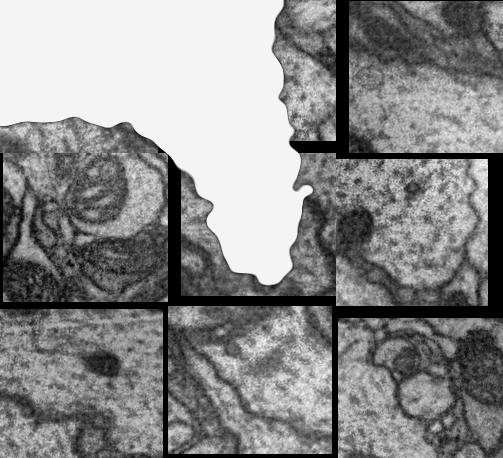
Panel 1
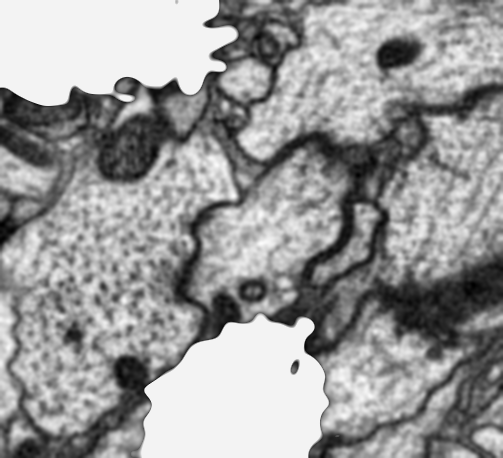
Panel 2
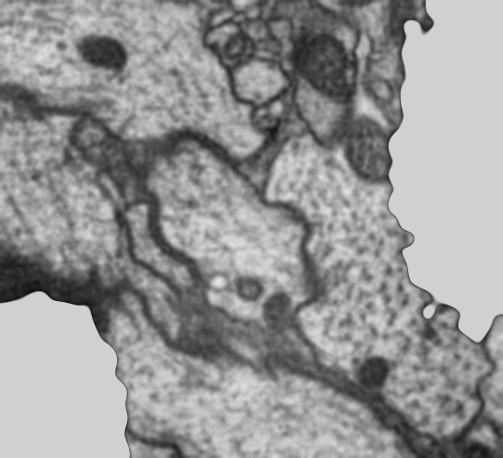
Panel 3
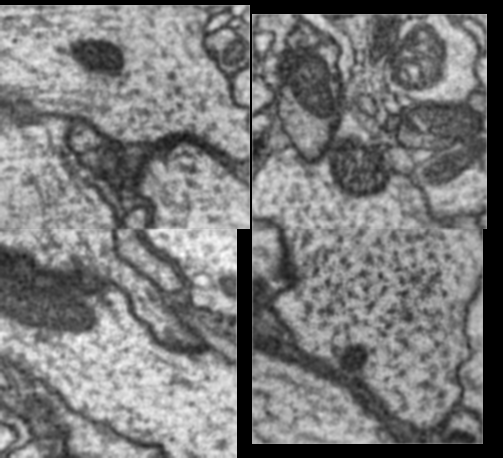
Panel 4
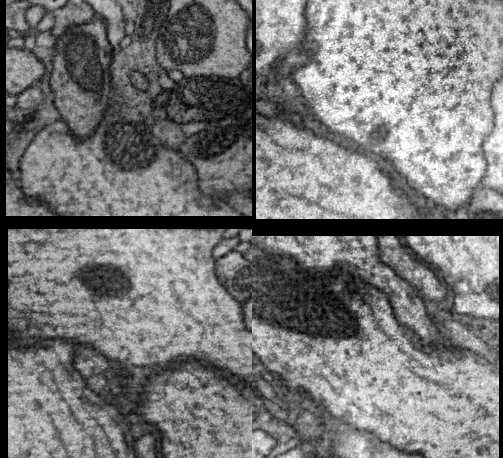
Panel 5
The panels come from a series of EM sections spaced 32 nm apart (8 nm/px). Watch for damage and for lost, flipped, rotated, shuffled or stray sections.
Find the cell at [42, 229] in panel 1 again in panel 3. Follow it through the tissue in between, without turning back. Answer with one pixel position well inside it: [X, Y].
[382, 89]

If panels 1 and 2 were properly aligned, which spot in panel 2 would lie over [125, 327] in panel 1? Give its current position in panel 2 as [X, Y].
[372, 18]

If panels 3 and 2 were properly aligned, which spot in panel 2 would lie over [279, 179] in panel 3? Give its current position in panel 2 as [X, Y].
[223, 179]

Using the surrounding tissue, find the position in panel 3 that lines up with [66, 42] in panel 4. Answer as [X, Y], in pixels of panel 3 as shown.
[68, 38]

